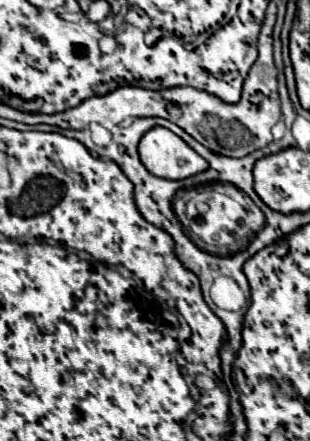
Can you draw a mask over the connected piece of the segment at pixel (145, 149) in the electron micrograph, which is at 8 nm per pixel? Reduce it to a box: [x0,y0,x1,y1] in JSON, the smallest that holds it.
[138,126,208,180]

